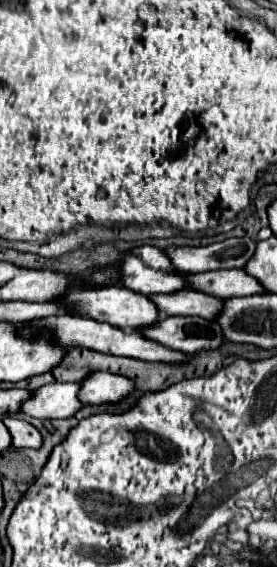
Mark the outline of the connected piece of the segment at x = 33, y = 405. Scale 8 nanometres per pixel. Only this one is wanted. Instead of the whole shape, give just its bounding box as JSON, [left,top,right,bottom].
[20,384,82,420]

